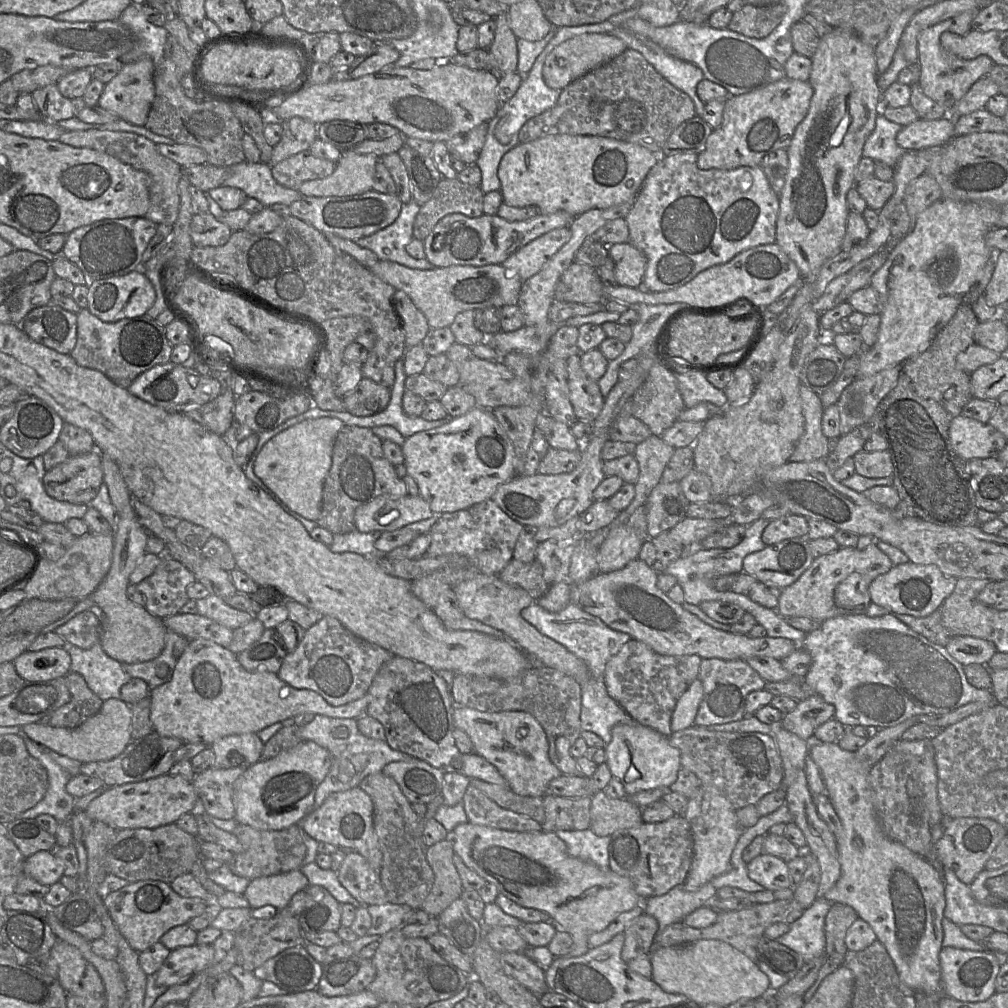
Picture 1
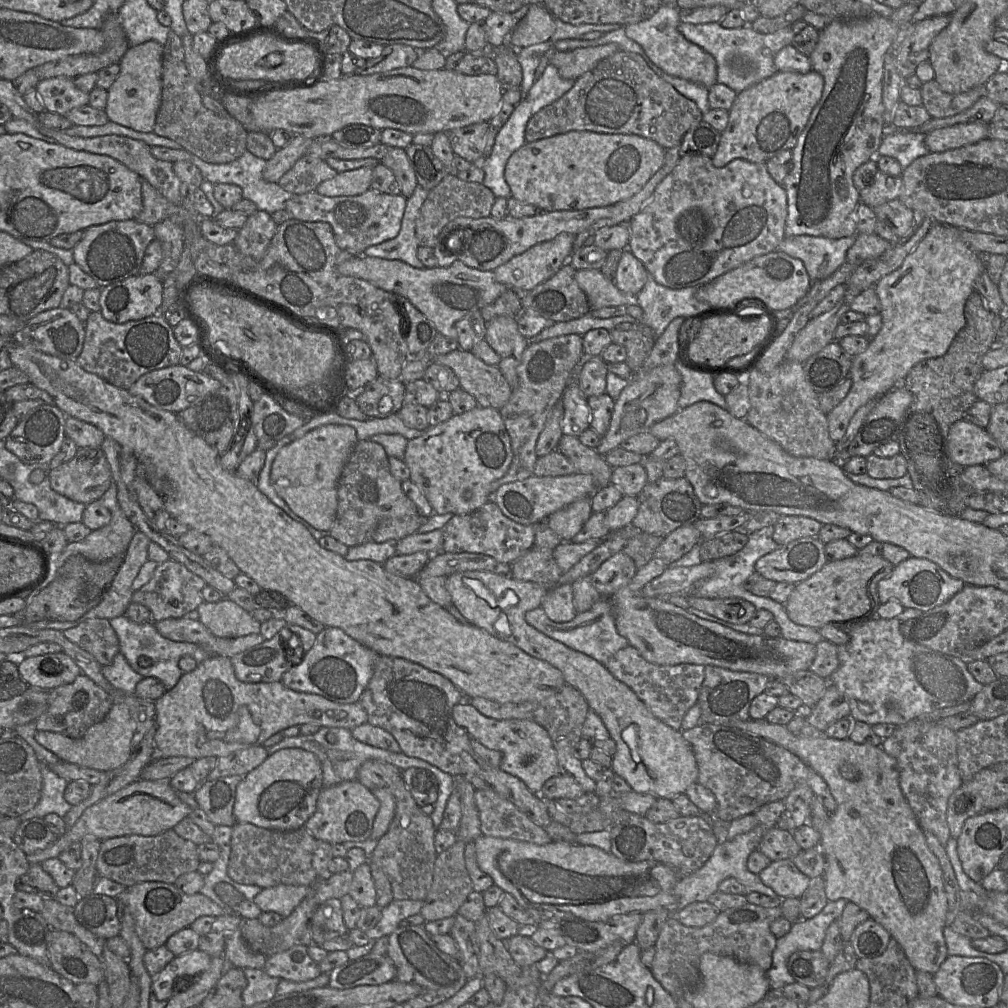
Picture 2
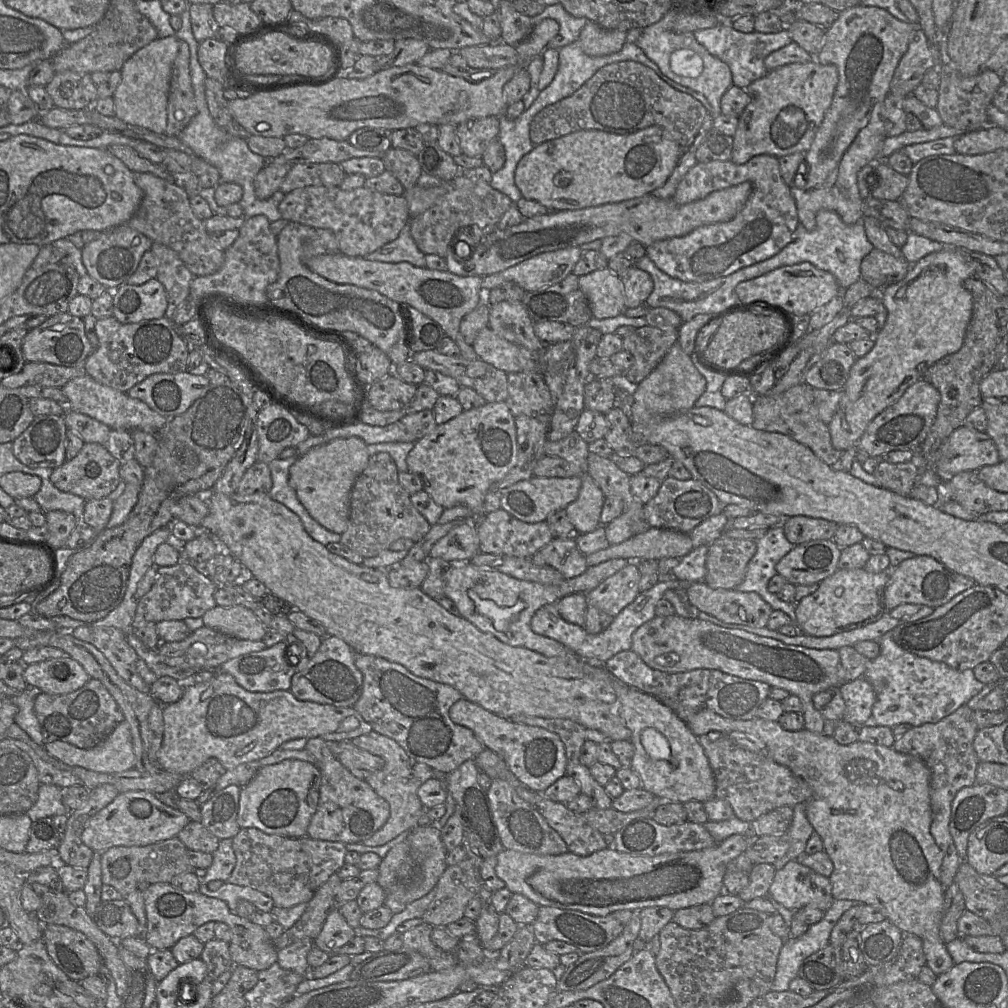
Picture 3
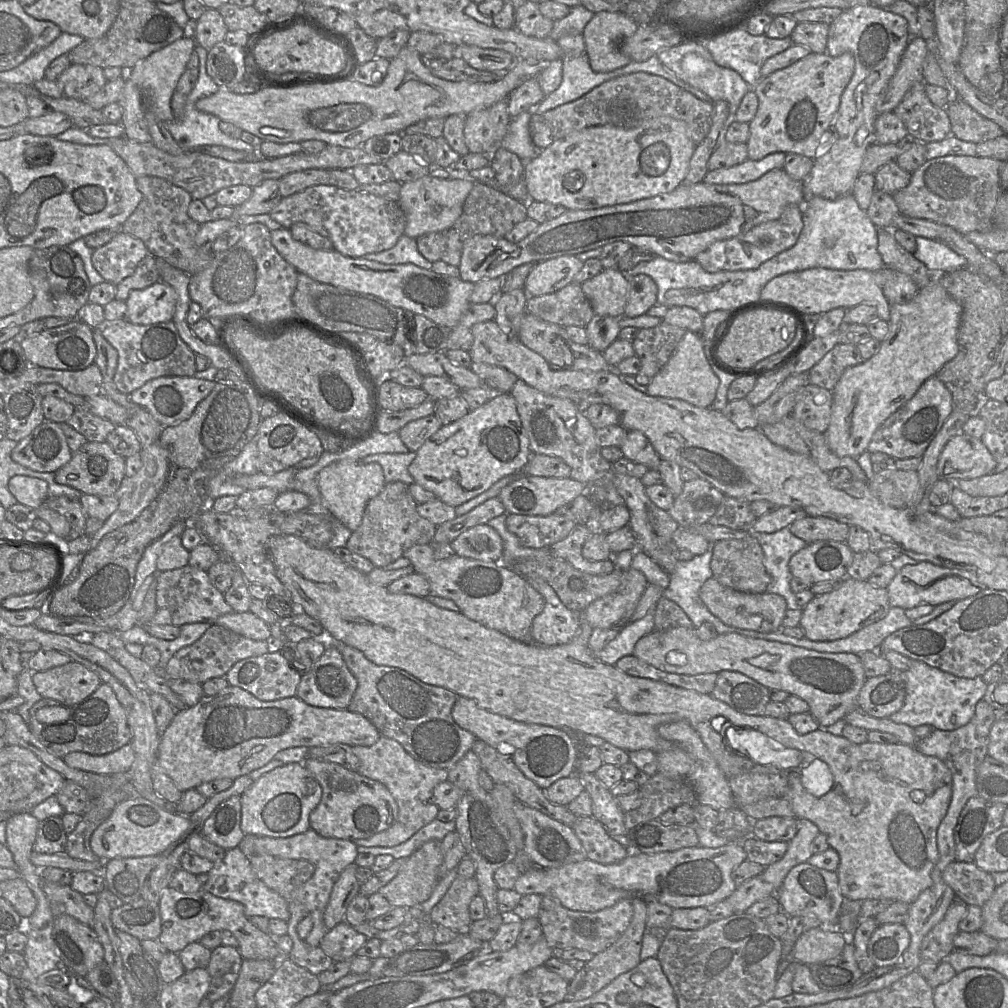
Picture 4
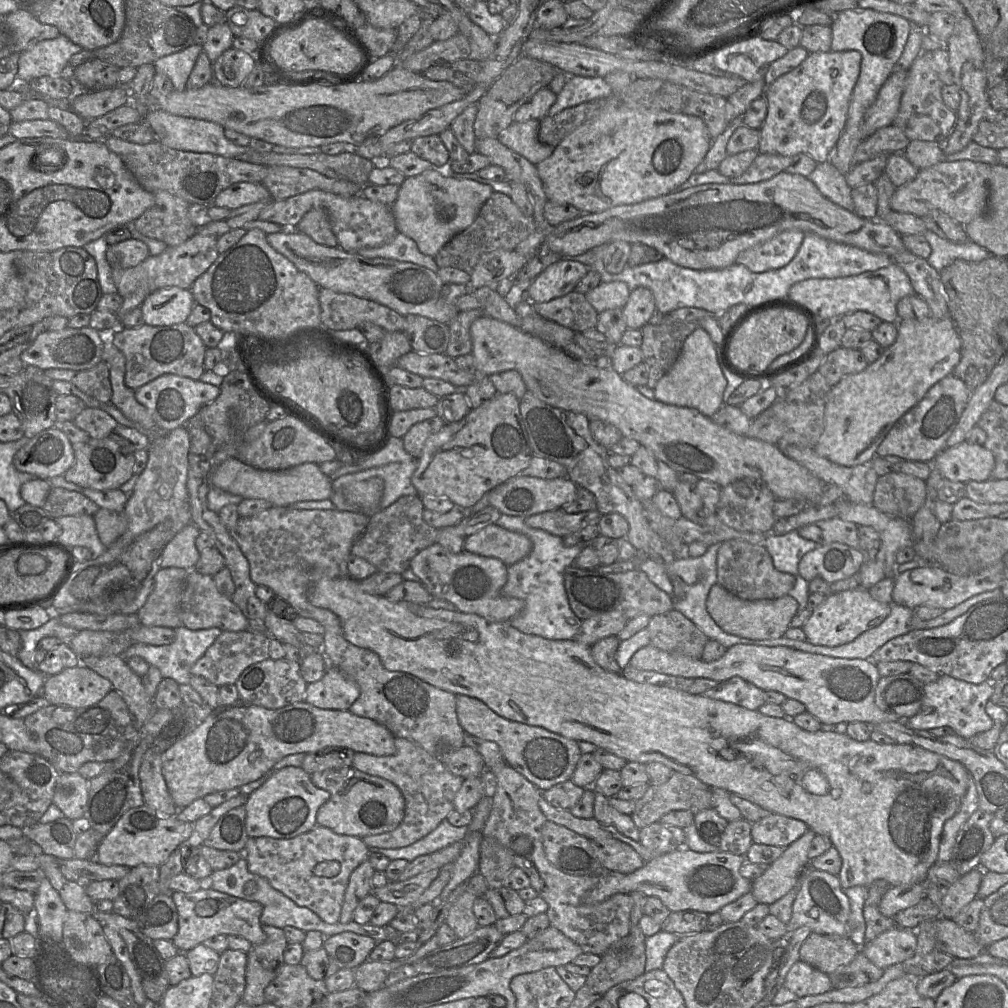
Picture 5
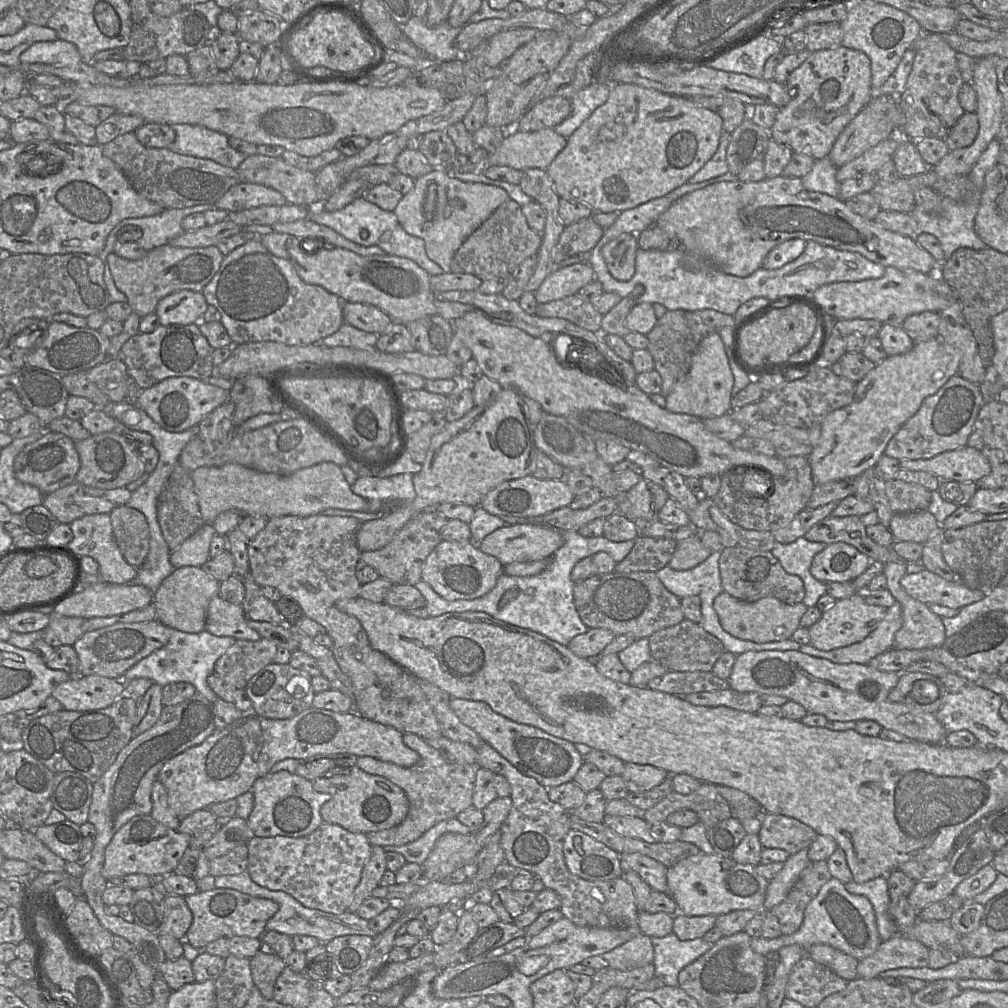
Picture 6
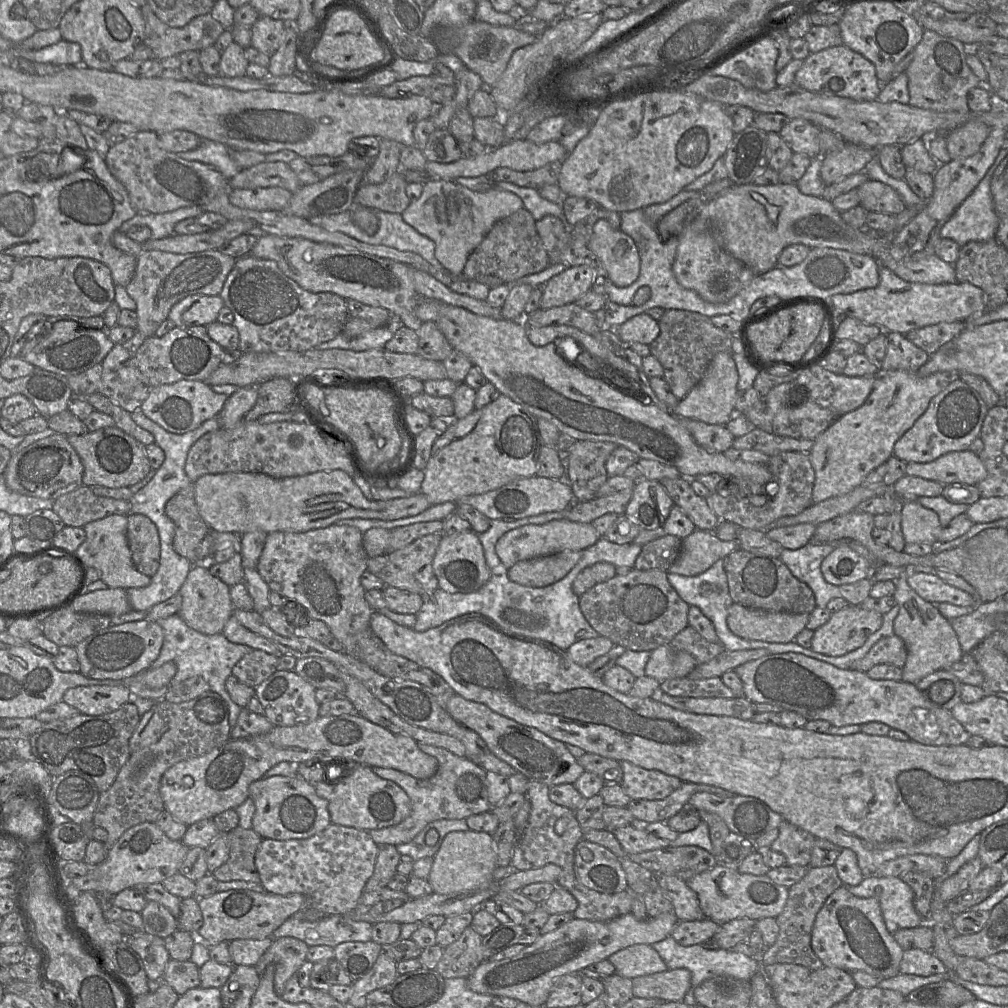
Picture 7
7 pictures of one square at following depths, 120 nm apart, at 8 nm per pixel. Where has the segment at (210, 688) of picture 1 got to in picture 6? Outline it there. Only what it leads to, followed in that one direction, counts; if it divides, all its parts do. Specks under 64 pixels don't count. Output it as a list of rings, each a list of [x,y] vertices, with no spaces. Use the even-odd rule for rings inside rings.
[[[310,707],[289,719],[270,719],[252,715],[218,729],[201,744],[166,762],[158,780],[167,791],[172,811],[182,820],[197,810],[207,809],[211,804],[236,799],[241,794],[251,791],[255,781],[269,774],[272,766],[279,761],[288,758],[303,760],[316,755],[341,753],[353,754],[356,757],[372,757],[402,767],[411,767],[420,760],[419,754],[403,742],[403,733],[392,727],[365,719],[354,710],[337,713]]]

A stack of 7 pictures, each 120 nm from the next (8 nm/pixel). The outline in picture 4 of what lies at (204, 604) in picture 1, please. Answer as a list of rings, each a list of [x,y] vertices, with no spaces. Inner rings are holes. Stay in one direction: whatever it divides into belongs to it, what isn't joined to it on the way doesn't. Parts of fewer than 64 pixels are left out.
[[[234,611],[221,615],[217,618],[215,624],[253,640],[266,641],[272,636],[269,625],[250,611]]]

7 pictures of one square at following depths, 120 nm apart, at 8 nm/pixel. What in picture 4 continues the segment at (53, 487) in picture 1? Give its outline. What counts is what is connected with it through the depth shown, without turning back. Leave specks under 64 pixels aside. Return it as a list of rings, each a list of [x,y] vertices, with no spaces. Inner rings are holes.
[[[87,441],[73,453],[67,464],[55,472],[55,481],[60,485],[75,488],[83,494],[112,496],[125,478],[125,463],[126,458],[117,454],[106,441]]]

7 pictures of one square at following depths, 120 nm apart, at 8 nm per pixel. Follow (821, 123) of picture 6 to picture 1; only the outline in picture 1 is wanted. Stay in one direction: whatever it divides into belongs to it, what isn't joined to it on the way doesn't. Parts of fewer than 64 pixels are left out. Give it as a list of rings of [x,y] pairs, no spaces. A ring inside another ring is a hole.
[[[785,77],[758,90],[730,96],[725,101],[721,125],[712,131],[705,149],[697,156],[698,168],[730,170],[760,166],[765,155],[790,145],[797,125],[808,112],[812,95],[808,81]]]

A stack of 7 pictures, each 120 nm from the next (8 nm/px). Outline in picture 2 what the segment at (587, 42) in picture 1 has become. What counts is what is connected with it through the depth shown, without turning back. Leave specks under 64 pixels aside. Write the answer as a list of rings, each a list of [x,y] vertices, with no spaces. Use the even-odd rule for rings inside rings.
[[[616,43],[577,48],[571,51],[556,50],[550,58],[550,63],[564,79],[576,80],[578,77],[593,69],[600,61],[613,55],[620,48]]]

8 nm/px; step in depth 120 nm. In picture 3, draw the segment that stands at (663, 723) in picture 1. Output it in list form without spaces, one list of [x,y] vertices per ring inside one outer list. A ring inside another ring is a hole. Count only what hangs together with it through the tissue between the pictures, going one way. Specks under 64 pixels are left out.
[[[632,650],[615,654],[602,666],[627,685],[656,697],[686,723],[697,711],[704,707],[709,689],[711,672],[709,669],[696,669],[683,673],[664,673],[650,668]]]

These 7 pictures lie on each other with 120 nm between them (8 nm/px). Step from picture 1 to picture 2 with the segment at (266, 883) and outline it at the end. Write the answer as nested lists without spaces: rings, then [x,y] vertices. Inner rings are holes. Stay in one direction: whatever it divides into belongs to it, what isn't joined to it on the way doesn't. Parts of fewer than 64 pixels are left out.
[[[280,884],[263,888],[253,902],[262,912],[275,912],[285,918],[310,894],[310,889],[307,886]]]

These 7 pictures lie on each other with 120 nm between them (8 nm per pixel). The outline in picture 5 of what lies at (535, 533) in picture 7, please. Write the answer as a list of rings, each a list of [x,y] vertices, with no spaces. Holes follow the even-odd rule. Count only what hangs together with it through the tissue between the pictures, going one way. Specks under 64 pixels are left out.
[[[490,524],[464,540],[463,549],[484,557],[495,557],[507,566],[513,565],[532,550],[531,540],[524,534]]]

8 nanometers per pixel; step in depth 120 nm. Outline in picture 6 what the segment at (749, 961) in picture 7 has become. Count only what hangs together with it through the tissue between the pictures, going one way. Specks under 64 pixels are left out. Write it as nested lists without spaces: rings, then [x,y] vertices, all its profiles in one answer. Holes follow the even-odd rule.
[[[673,932],[663,937],[650,937],[654,949],[654,977],[657,977],[665,985],[678,987],[678,974],[687,965],[706,953],[713,943],[706,942],[703,938],[692,940],[680,940]]]

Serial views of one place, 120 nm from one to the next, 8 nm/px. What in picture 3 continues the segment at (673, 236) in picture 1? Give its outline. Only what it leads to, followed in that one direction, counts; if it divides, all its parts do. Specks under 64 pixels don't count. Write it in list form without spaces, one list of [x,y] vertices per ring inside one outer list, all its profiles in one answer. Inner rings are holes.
[[[754,156],[744,164],[698,162],[680,180],[672,199],[678,204],[687,204],[743,182],[752,184],[752,192],[732,219],[697,227],[684,236],[656,241],[645,247],[646,256],[673,278],[704,282],[728,276],[780,252],[792,240],[800,223],[791,187],[782,179],[779,160],[774,156]]]

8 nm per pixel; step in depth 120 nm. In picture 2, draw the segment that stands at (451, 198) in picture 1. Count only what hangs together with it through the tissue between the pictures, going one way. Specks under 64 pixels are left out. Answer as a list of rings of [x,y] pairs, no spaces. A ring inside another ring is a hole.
[[[447,174],[438,185],[429,191],[420,208],[415,226],[418,245],[434,248],[442,229],[457,217],[478,219],[490,216],[495,199],[493,192],[482,183],[463,181],[456,174]]]

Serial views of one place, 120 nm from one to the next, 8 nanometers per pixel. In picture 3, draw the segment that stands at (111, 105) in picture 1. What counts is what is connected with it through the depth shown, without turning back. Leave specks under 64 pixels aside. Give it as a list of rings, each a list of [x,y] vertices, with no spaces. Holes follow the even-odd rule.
[[[176,35],[157,38],[135,52],[124,63],[120,71],[120,83],[112,96],[114,116],[127,124],[165,134],[172,65],[178,51],[179,39]]]

